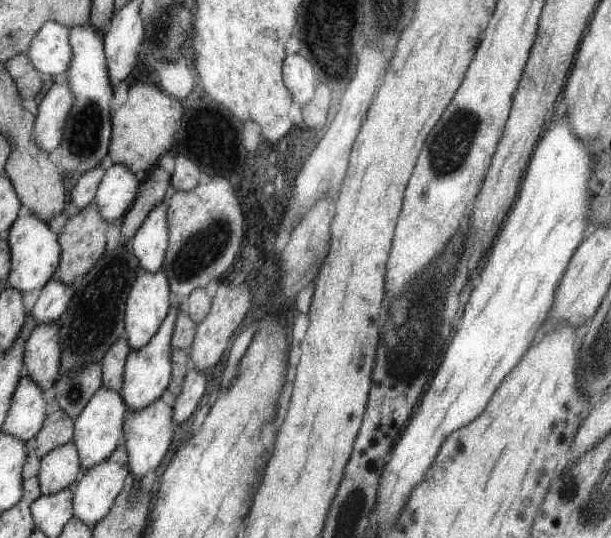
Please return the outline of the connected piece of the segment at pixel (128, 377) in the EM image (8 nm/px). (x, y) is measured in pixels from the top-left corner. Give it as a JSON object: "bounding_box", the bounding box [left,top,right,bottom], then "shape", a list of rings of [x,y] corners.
{"bounding_box":[120,306,182,412],"shape":[[[173,306],[155,338],[147,347],[132,350],[123,372],[123,387],[120,394],[128,404],[128,412],[143,410],[156,403],[171,386],[172,381],[172,335],[176,329],[177,316],[182,307]]]}

